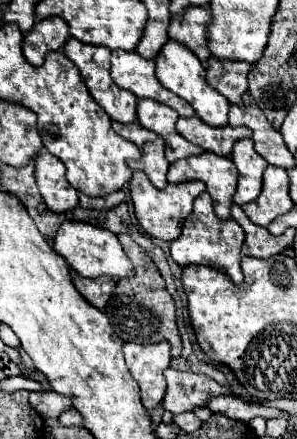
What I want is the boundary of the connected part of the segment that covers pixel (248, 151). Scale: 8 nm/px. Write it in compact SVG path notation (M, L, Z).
M242 139L234 145L232 161L238 167L240 179L238 179L238 191L234 195L234 203L244 205L254 201L262 191L262 175L268 167L266 159L256 153L252 139Z

